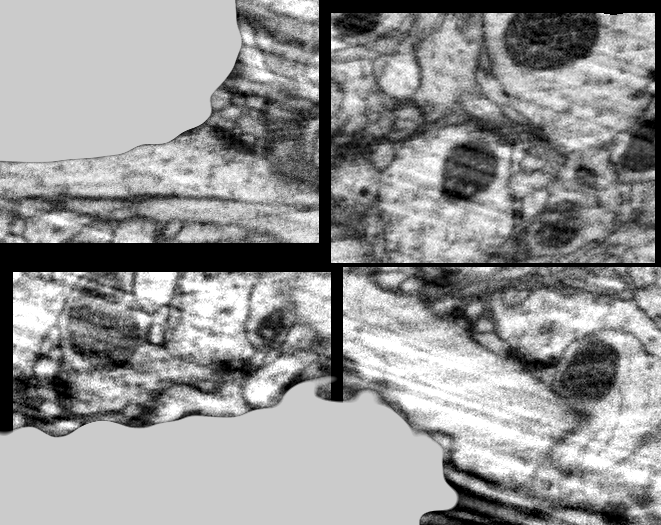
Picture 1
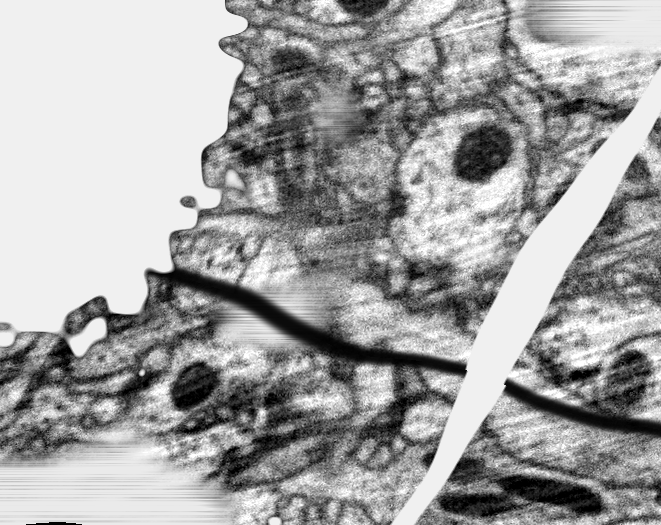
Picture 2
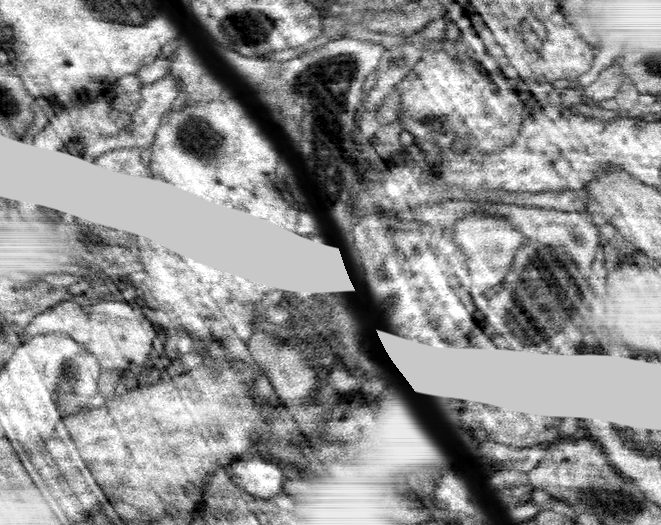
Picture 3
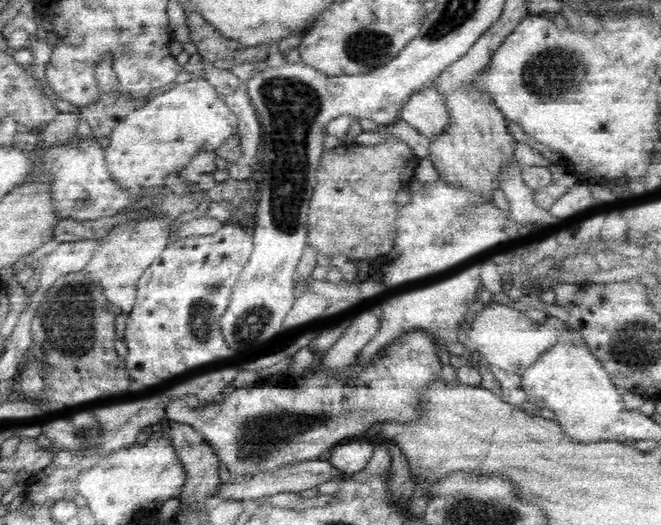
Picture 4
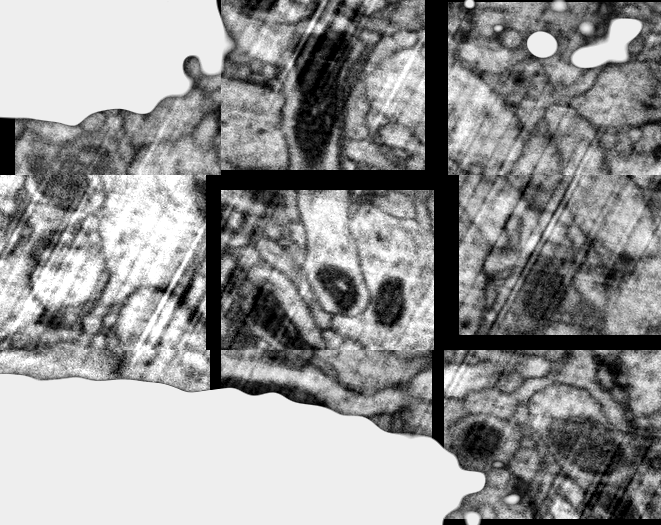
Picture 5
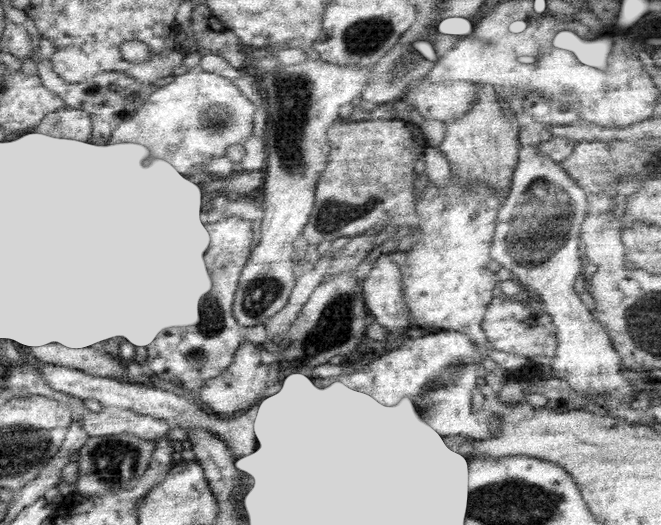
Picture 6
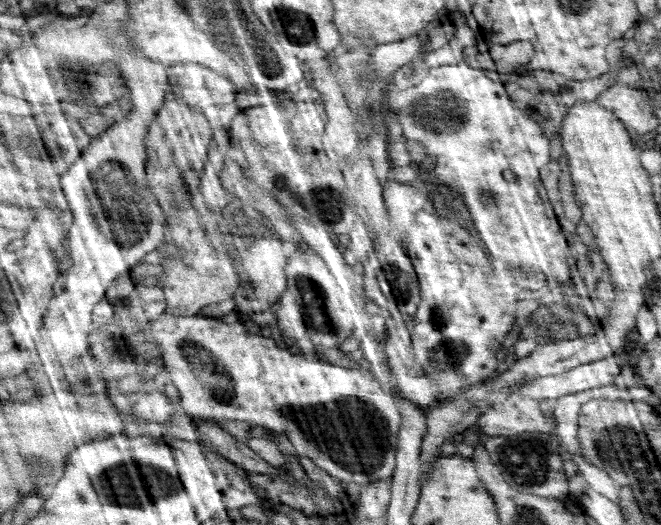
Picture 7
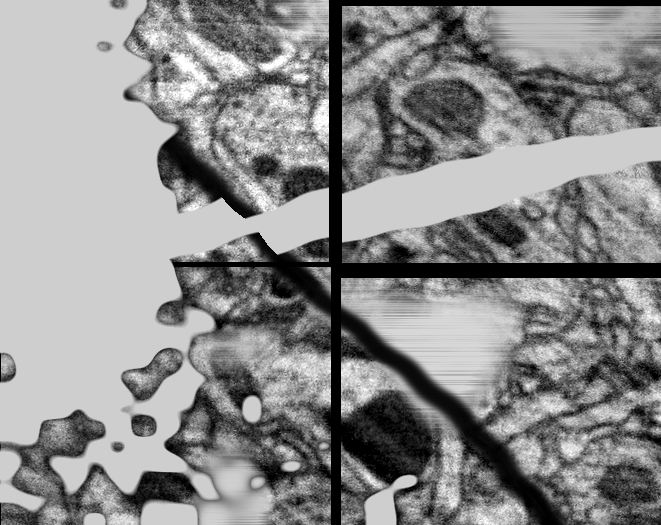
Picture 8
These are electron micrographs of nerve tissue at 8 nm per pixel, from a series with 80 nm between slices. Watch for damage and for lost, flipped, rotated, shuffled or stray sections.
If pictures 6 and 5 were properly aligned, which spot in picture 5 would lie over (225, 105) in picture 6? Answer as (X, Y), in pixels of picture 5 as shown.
(386, 78)

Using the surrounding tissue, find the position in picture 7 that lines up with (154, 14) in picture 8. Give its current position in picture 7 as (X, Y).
(162, 20)

